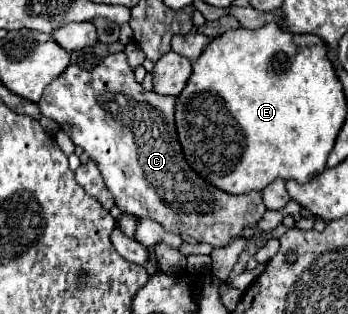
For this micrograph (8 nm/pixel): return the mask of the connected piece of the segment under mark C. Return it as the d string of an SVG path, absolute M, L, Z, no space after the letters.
M111 53L93 69L81 69L69 65L63 77L57 77L39 101L39 109L45 117L57 121L71 141L97 163L105 187L111 191L115 205L131 215L147 217L163 225L163 229L177 235L191 235L197 241L211 243L213 247L227 247L233 239L243 237L245 229L255 229L265 215L265 205L259 191L245 195L231 195L205 181L187 161L175 127L175 97L145 91L137 83L133 69L127 63L125 53Z

